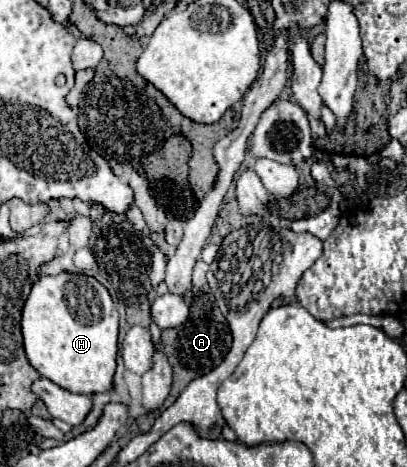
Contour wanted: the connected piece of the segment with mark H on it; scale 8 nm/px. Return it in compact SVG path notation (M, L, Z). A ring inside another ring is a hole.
M57 274L57 276L39 276L33 284L31 294L23 308L21 320L23 346L31 366L45 378L61 384L61 388L77 394L101 394L113 388L113 376L117 368L117 350L119 350L119 314L107 292L95 278L83 274Z

